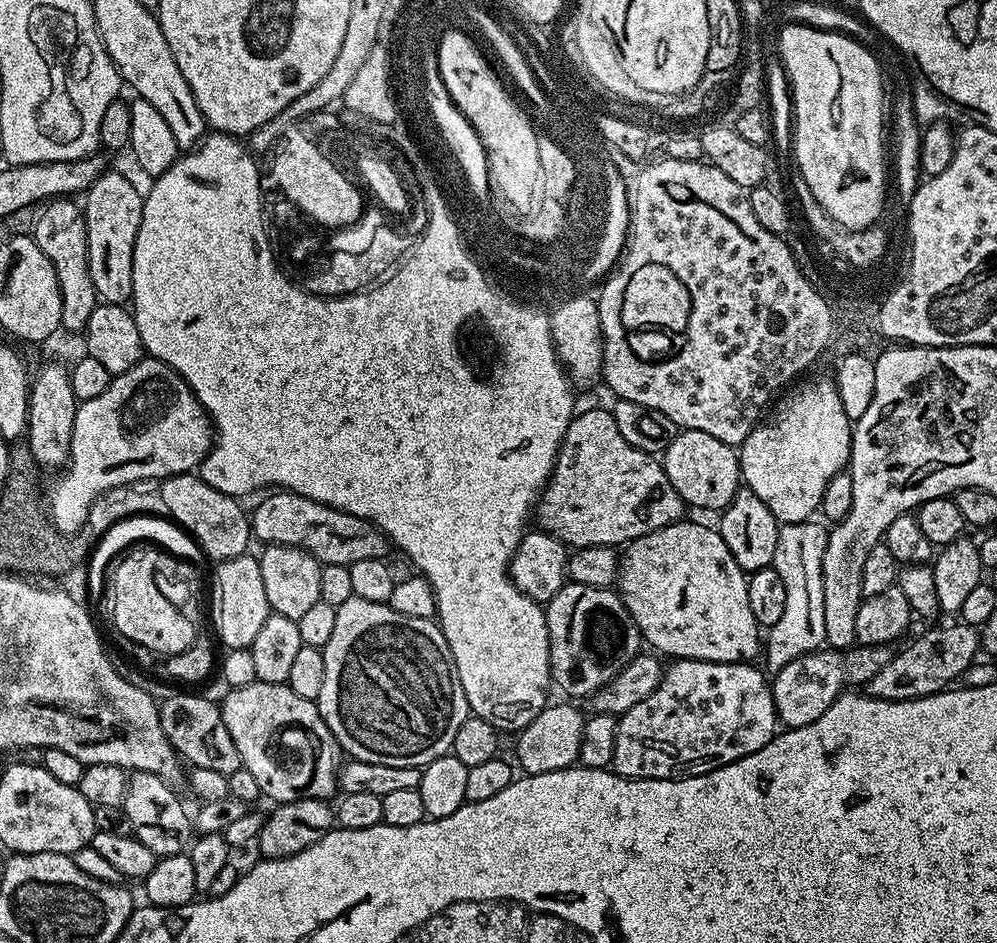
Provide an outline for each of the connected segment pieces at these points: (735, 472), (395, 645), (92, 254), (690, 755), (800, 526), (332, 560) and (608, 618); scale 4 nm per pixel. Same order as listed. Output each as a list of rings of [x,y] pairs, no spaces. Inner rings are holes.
[[[685,428],[677,431],[676,437],[662,453],[662,463],[666,478],[670,478],[670,486],[678,490],[689,509],[705,508],[708,512],[719,514],[742,486],[737,449],[726,442],[718,442],[718,438],[702,430]]]
[[[352,596],[346,602],[342,602],[342,606],[336,608],[334,634],[322,651],[326,662],[326,678],[322,678],[322,694],[318,707],[326,726],[351,759],[374,762],[378,766],[410,766],[423,769],[425,764],[434,762],[434,758],[445,755],[451,749],[455,734],[464,720],[469,717],[470,709],[466,702],[466,694],[462,690],[462,682],[458,678],[458,670],[454,666],[454,658],[450,654],[450,646],[435,619],[410,618],[406,614],[398,614],[387,603],[366,602],[366,598]]]
[[[105,170],[83,197],[82,207],[88,231],[90,278],[94,278],[97,297],[105,304],[127,305],[134,286],[134,242],[142,222],[144,196],[122,173]]]
[[[673,659],[665,667],[654,694],[642,698],[638,706],[630,706],[617,719],[611,771],[631,780],[678,780],[685,776],[705,776],[730,762],[738,762],[738,758],[746,758],[746,754],[754,754],[754,750],[762,750],[777,735],[778,717],[769,677],[754,665]]]
[[[803,520],[797,524],[780,524],[778,546],[774,550],[772,567],[782,574],[782,583],[786,586],[786,610],[782,610],[782,618],[774,622],[774,626],[766,632],[766,652],[768,648],[769,673],[775,674],[786,666],[786,662],[794,662],[803,653],[815,649],[819,640],[825,639],[824,623],[822,622],[822,554],[826,550],[829,529],[816,524],[812,520]]]
[[[272,490],[256,509],[250,512],[251,535],[261,540],[261,545],[281,544],[301,548],[315,556],[321,565],[353,564],[362,558],[383,560],[389,554],[390,541],[379,528],[361,516],[346,514],[329,504],[319,504],[302,494],[287,490]]]
[[[565,583],[558,594],[548,601],[544,608],[544,617],[550,638],[550,666],[552,667],[551,683],[565,692],[565,697],[591,697],[606,682],[610,682],[621,672],[634,657],[641,655],[642,637],[640,628],[634,622],[630,610],[622,602],[619,591],[612,588],[599,588],[585,584]]]

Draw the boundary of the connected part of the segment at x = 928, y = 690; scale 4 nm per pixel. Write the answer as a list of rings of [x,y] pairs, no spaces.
[[[955,622],[956,624],[948,624],[945,628],[932,628],[929,632],[924,632],[917,638],[913,644],[908,644],[904,648],[904,652],[897,651],[891,658],[890,662],[886,662],[886,666],[882,666],[882,670],[878,670],[878,674],[874,674],[874,678],[868,681],[866,692],[869,696],[876,696],[879,700],[917,700],[923,696],[932,696],[936,692],[943,692],[956,680],[972,663],[976,660],[976,651],[981,651],[979,631],[971,624],[963,622]]]

